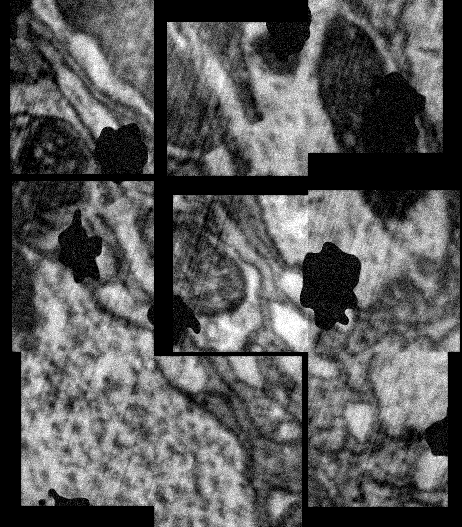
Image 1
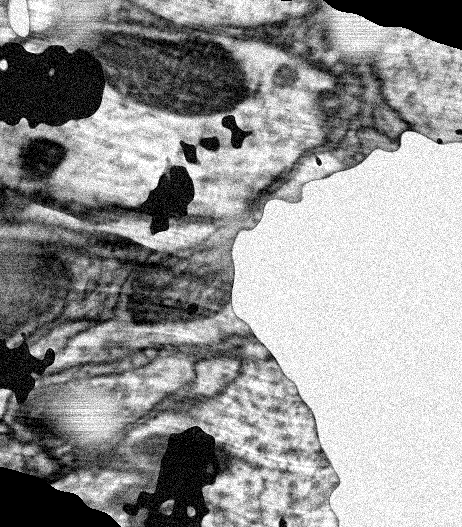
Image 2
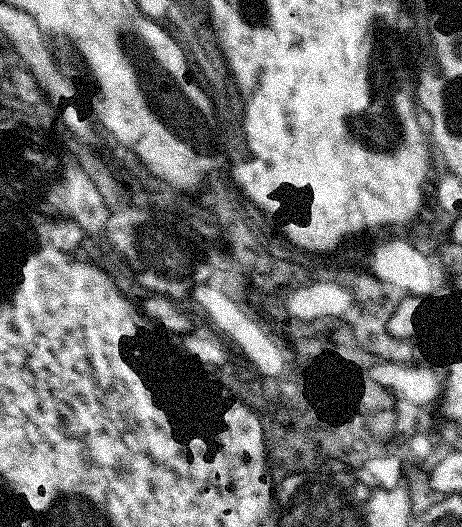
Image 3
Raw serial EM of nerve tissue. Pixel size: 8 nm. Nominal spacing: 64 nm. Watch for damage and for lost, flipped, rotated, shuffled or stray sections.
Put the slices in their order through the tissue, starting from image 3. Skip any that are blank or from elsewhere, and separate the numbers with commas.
3, 1, 2

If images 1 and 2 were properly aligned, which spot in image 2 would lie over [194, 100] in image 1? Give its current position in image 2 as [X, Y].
[22, 256]

